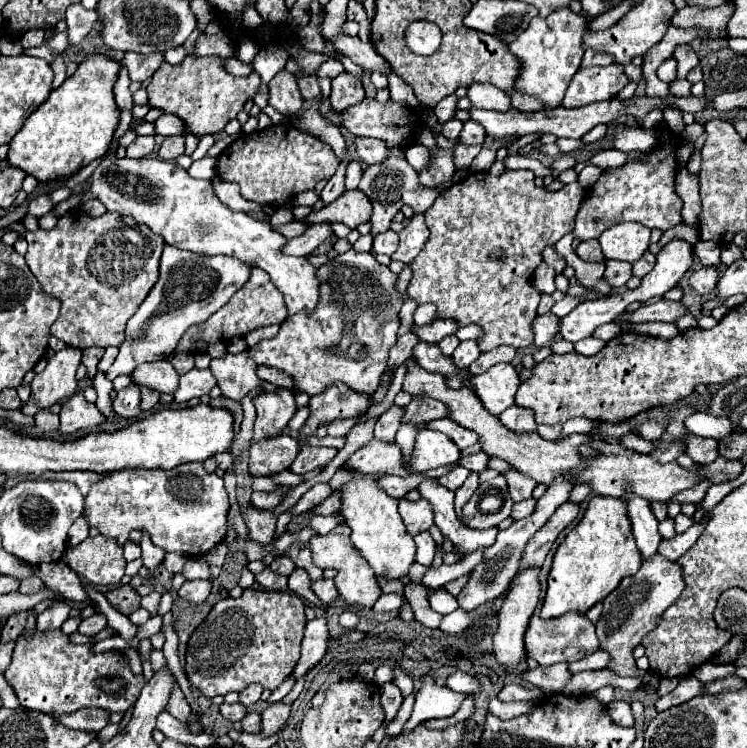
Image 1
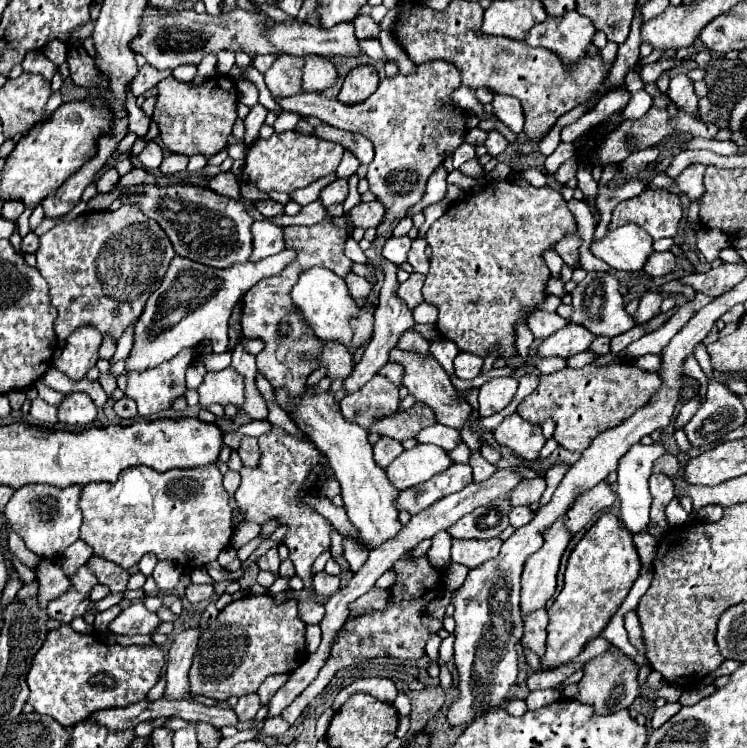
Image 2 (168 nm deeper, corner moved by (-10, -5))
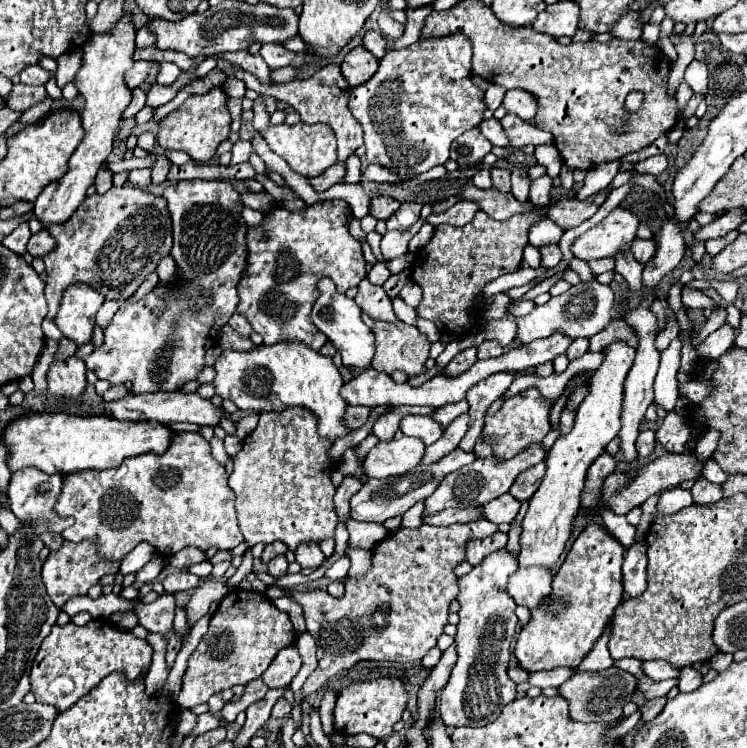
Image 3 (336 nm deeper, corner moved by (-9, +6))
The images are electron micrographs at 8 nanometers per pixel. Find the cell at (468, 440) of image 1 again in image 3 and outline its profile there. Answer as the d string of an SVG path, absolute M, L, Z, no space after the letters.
M407 415L407 417L403 417L399 429L401 429L405 435L409 435L409 437L419 437L419 439L423 439L425 445L435 443L435 441L443 435L441 425L439 425L435 419L423 417L423 415Z

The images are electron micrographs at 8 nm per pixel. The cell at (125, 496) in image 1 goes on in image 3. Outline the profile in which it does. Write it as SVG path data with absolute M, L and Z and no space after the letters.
M177 433L163 455L143 453L125 459L119 469L89 469L67 475L63 479L63 497L57 501L57 513L75 519L73 527L63 531L63 539L89 539L95 543L99 557L107 561L121 561L141 541L149 541L165 557L171 557L189 545L207 551L211 547L233 549L243 541L235 517L235 493L227 485L225 467L213 459L209 443L199 433Z

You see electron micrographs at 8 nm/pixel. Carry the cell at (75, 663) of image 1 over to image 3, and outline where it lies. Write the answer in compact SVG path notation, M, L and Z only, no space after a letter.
M69 621L67 625L55 625L55 629L43 639L31 667L31 693L39 703L65 711L111 673L125 673L127 681L143 677L151 667L151 659L153 647L149 641L137 639L131 631L119 631L107 623L93 625L93 621L79 627Z

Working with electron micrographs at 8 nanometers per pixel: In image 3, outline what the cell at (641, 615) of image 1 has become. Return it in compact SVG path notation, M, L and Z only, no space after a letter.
M617 667L605 671L575 671L569 681L559 687L559 695L569 701L571 719L591 723L591 721L613 721L623 713L623 705L631 701L633 691L637 689L637 679Z

